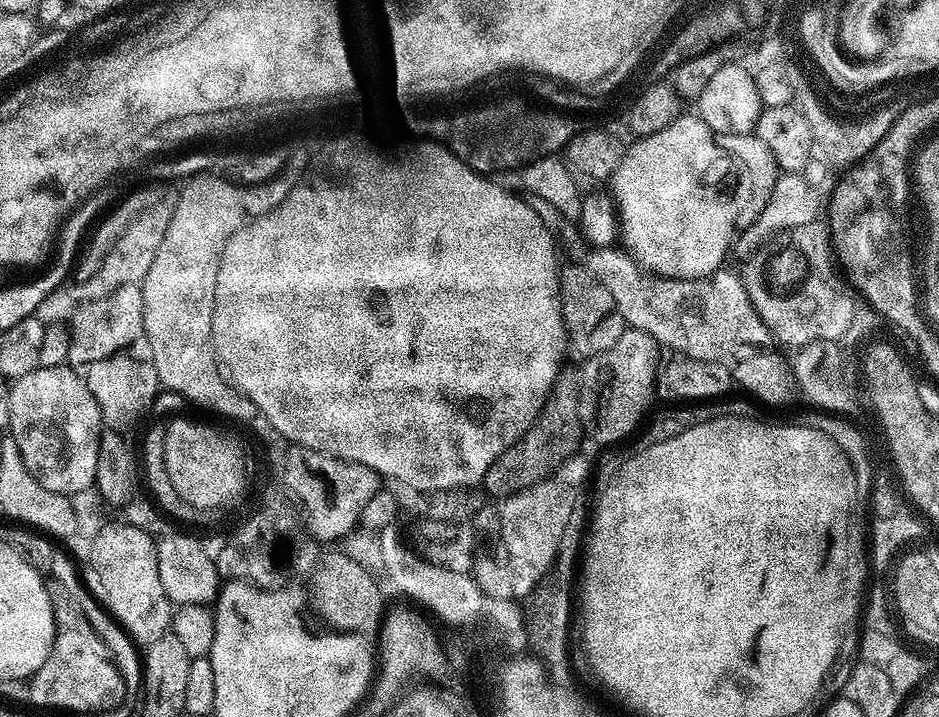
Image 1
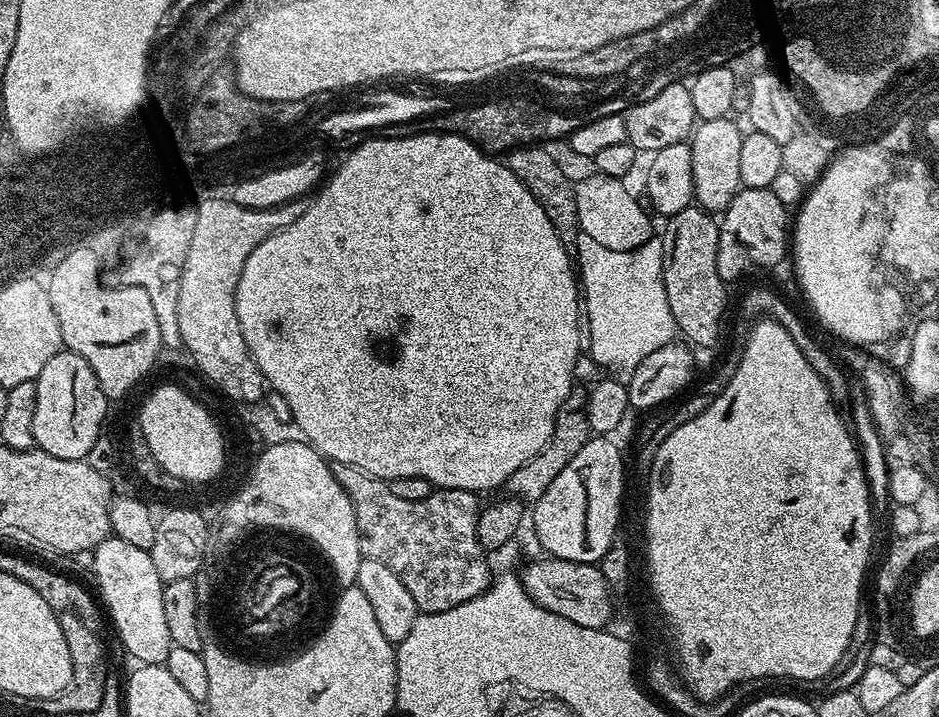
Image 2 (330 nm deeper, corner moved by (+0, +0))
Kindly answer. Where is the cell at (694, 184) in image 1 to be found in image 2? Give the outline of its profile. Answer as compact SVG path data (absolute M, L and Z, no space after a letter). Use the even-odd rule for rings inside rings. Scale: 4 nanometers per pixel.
M728 116L700 120L691 133L694 190L696 191L694 200L699 207L707 209L712 214L723 213L742 187L738 174L738 161L744 137L745 133L740 132L739 126Z

